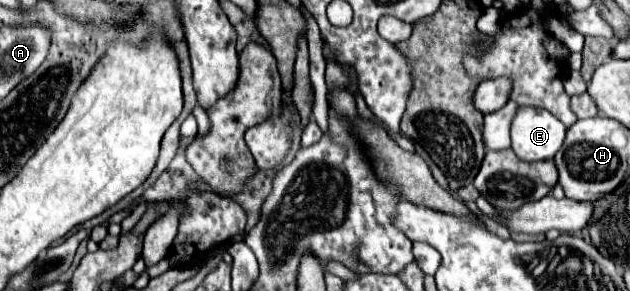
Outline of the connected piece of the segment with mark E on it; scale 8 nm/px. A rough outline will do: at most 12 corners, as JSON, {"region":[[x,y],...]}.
{"region":[[521,107],[511,149],[523,161],[553,159],[567,127],[545,109]]}

